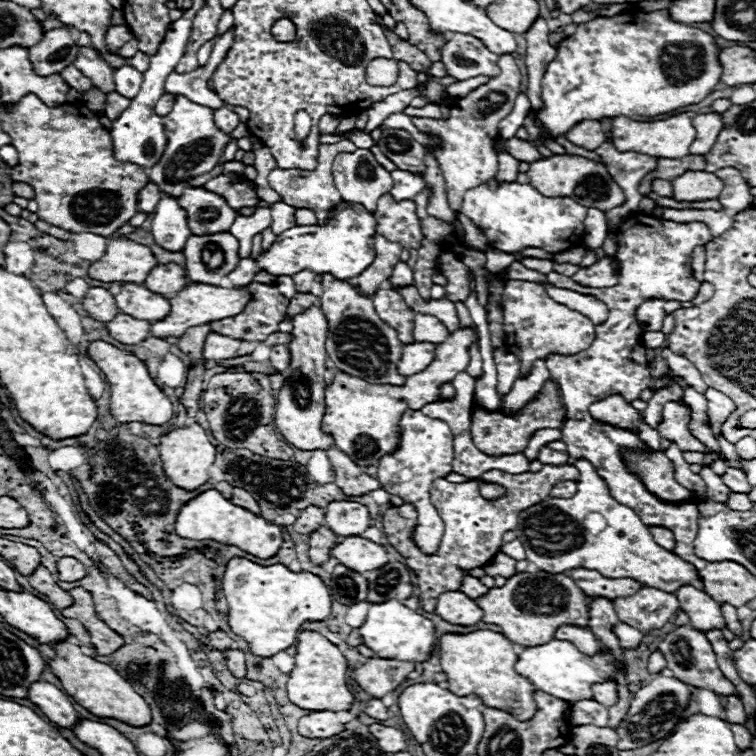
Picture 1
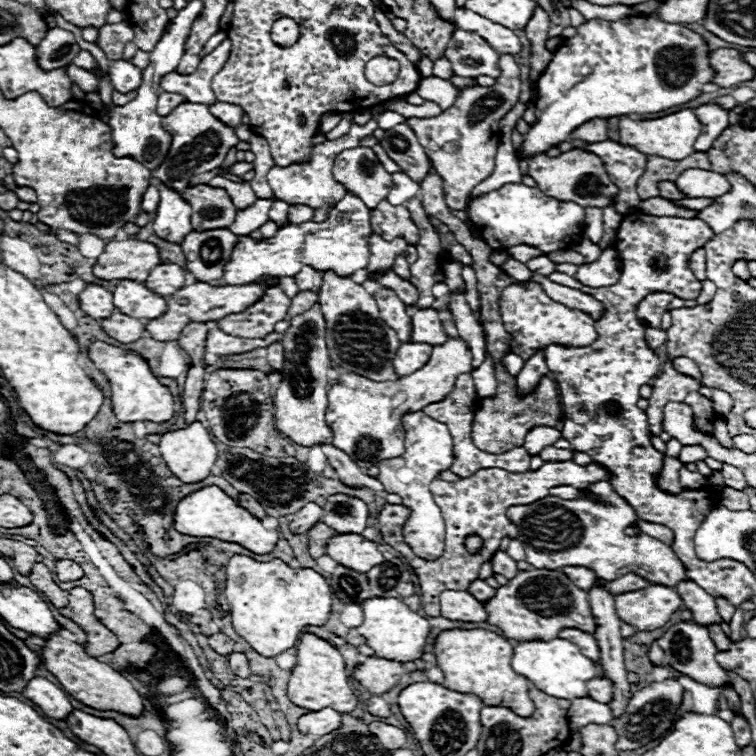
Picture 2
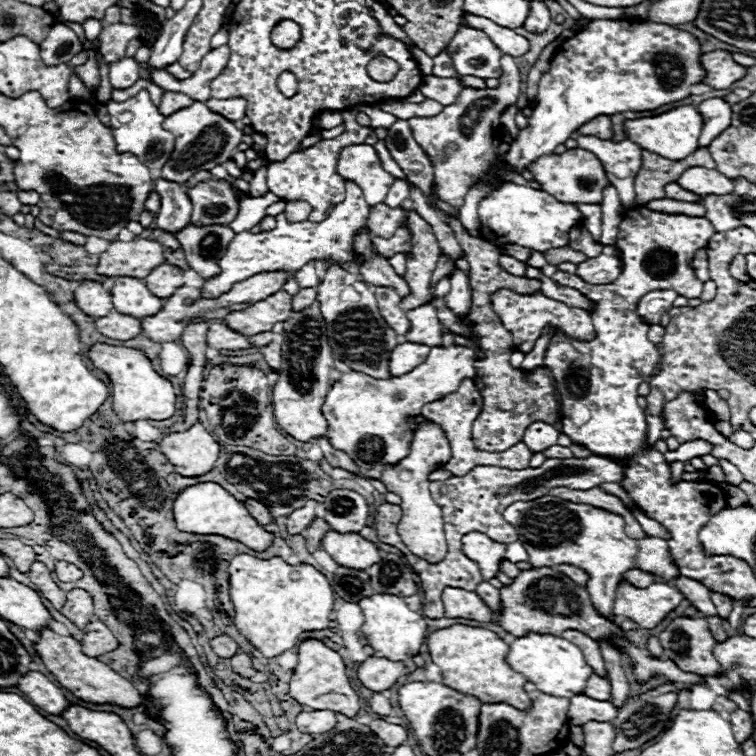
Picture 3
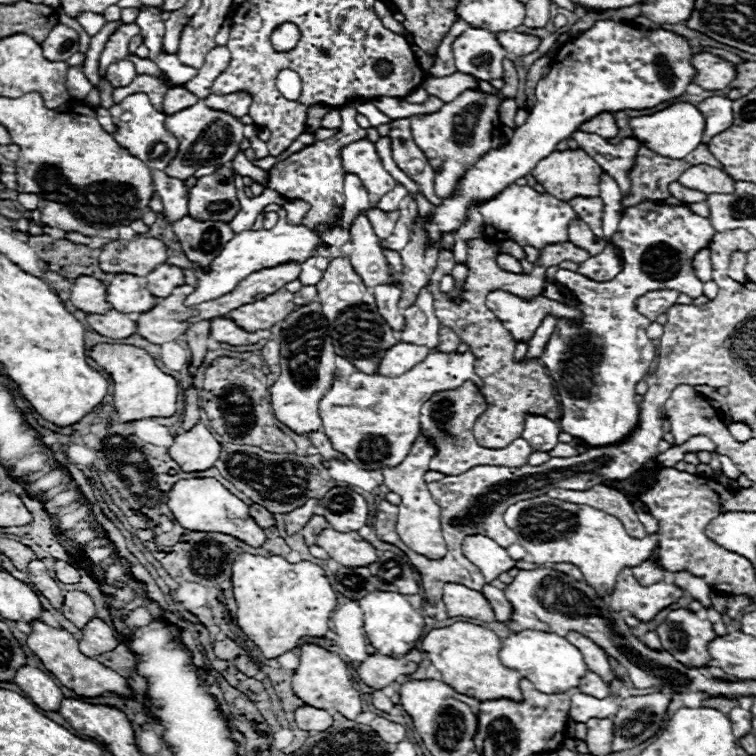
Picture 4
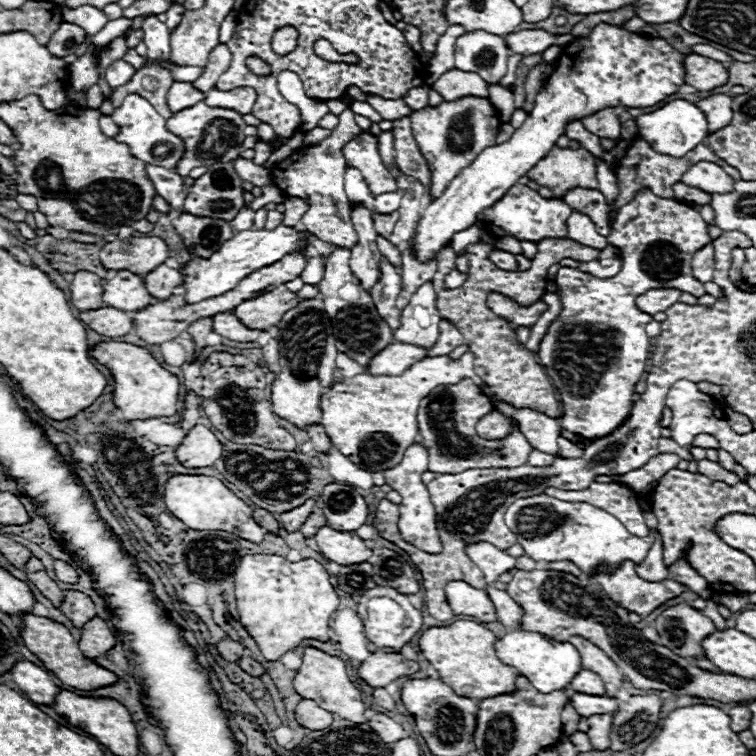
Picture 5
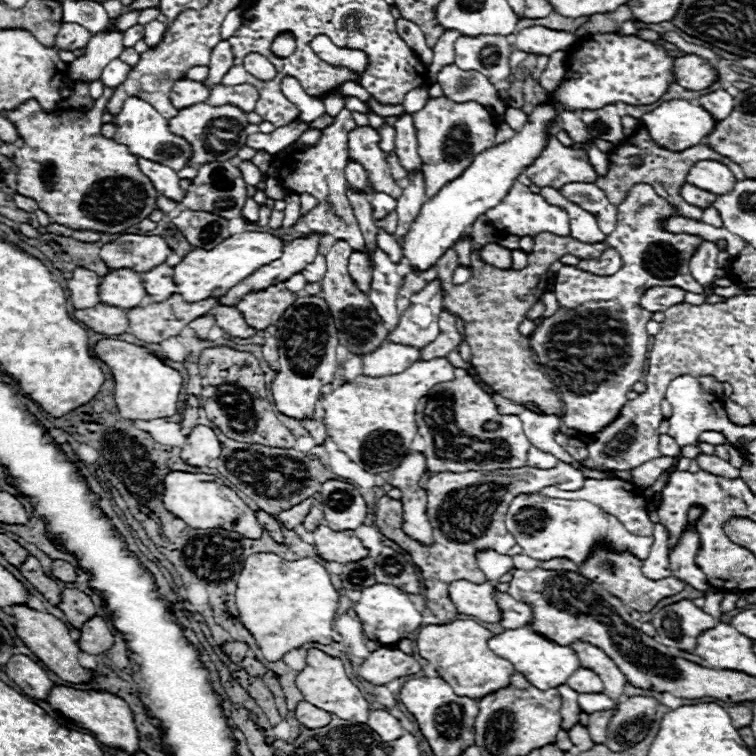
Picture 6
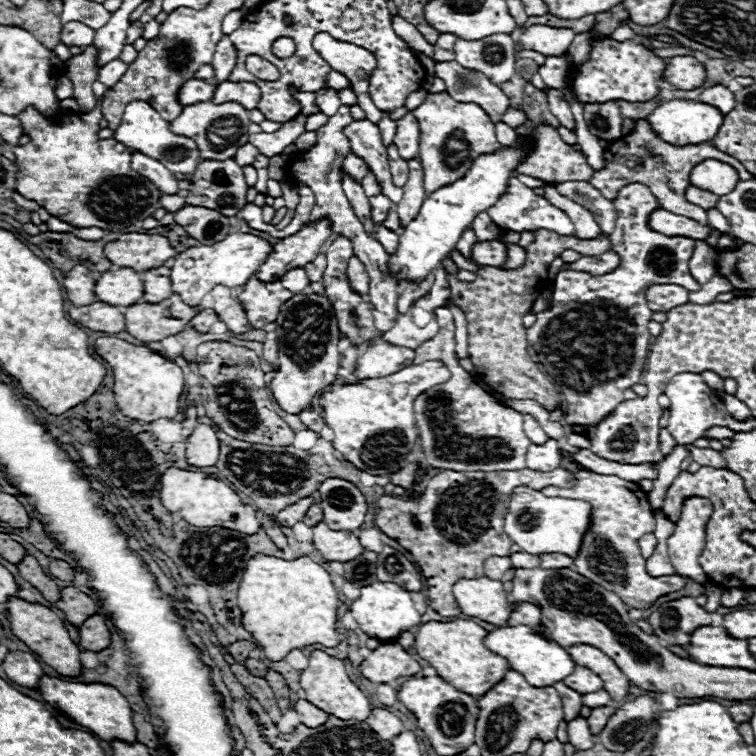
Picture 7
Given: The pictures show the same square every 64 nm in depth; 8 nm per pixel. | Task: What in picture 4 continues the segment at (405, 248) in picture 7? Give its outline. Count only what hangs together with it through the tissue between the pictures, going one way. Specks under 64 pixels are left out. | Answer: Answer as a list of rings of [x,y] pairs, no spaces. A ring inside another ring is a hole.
[[[600,20],[584,34],[572,38],[570,42],[562,44],[562,48],[556,52],[552,60],[552,70],[548,76],[544,76],[536,86],[536,106],[530,110],[528,120],[514,130],[512,138],[492,152],[486,152],[456,184],[454,194],[444,198],[440,206],[434,206],[432,218],[424,220],[424,228],[428,228],[428,236],[432,236],[432,244],[438,244],[440,238],[448,232],[456,232],[468,218],[468,210],[472,206],[480,206],[492,198],[496,198],[508,184],[514,184],[518,178],[524,178],[530,174],[530,170],[536,166],[538,160],[552,154],[556,150],[556,144],[564,138],[570,138],[570,134],[586,120],[600,112],[618,112],[618,110],[644,110],[654,108],[656,104],[670,100],[674,96],[684,94],[686,86],[694,78],[694,68],[690,66],[692,50],[688,42],[668,30],[644,30],[634,28],[624,22],[612,22],[612,20]]]

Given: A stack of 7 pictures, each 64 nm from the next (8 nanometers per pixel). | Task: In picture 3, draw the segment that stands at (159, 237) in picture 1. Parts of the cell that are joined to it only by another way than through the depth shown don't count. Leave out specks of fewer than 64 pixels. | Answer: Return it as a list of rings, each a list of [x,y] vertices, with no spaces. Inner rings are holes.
[[[158,178],[156,192],[160,194],[162,200],[160,212],[156,214],[156,224],[172,234],[182,230],[190,222],[190,212],[192,212],[192,204],[188,200],[184,186]]]

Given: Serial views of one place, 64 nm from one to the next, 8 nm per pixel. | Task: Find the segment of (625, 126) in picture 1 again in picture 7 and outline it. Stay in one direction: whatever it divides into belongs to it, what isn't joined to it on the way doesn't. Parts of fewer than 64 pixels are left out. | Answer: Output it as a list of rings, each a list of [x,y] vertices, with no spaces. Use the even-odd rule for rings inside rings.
[[[670,100],[652,112],[648,122],[656,134],[662,136],[662,140],[676,146],[686,146],[712,142],[724,122],[724,116],[718,108],[704,102]]]

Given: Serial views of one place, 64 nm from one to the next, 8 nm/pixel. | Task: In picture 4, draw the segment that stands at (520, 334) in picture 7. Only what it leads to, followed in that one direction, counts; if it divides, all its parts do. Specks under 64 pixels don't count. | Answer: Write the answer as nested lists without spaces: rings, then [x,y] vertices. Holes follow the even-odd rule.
[[[480,238],[480,240],[468,242],[468,278],[462,286],[462,302],[460,304],[452,302],[450,296],[440,292],[440,288],[438,288],[442,276],[450,274],[454,268],[454,256],[450,250],[440,250],[438,266],[428,284],[428,288],[434,296],[434,308],[436,308],[438,320],[444,326],[452,328],[460,336],[460,340],[470,346],[470,352],[476,356],[474,370],[484,382],[482,394],[488,402],[488,408],[476,420],[474,436],[482,446],[488,446],[488,448],[502,448],[502,446],[510,444],[516,436],[520,436],[522,428],[524,428],[524,414],[538,414],[538,416],[546,416],[550,420],[558,420],[562,416],[562,412],[554,398],[552,378],[548,376],[548,372],[540,364],[540,360],[520,360],[520,362],[514,360],[516,340],[504,328],[504,324],[492,314],[492,310],[486,308],[486,294],[492,290],[506,290],[506,292],[520,296],[522,300],[536,298],[544,292],[546,270],[550,266],[556,266],[568,258],[572,258],[572,262],[576,262],[576,264],[590,258],[590,254],[584,248],[578,248],[572,242],[548,244],[540,250],[540,258],[536,260],[532,274],[512,274],[512,272],[504,272],[502,268],[498,268],[496,254],[498,254],[498,246],[490,240]]]

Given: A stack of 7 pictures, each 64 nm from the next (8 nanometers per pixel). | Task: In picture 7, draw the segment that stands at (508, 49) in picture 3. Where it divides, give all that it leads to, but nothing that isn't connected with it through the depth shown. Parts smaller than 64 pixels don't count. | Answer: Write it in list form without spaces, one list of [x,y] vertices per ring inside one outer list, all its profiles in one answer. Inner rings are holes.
[[[536,24],[524,30],[520,44],[524,50],[534,50],[544,56],[564,56],[574,40],[576,32],[570,28],[552,28]]]

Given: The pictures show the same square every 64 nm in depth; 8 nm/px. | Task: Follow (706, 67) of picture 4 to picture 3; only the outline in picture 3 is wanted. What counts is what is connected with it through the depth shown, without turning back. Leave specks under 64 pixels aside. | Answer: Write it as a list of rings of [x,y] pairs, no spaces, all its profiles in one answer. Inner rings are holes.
[[[714,50],[714,52],[702,54],[700,64],[706,72],[706,78],[702,80],[702,84],[706,84],[714,90],[730,88],[732,82],[740,80],[746,74],[744,68],[732,60],[730,52],[724,52],[724,50]]]

